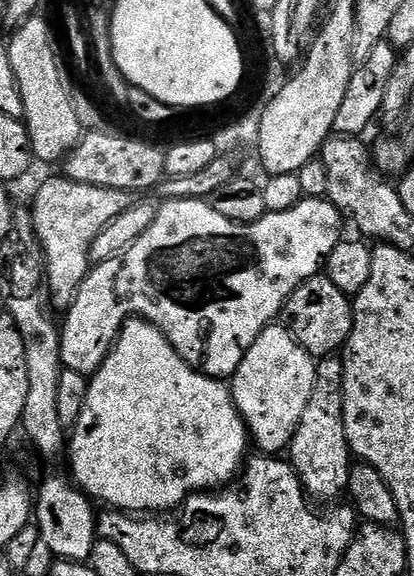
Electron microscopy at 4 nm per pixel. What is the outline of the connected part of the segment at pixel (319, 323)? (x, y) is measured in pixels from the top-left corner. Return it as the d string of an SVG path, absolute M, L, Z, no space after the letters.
M319 275L300 283L300 287L292 291L280 317L296 343L300 343L300 347L304 347L311 357L321 359L337 354L352 335L354 307L351 298L340 291L332 279Z

